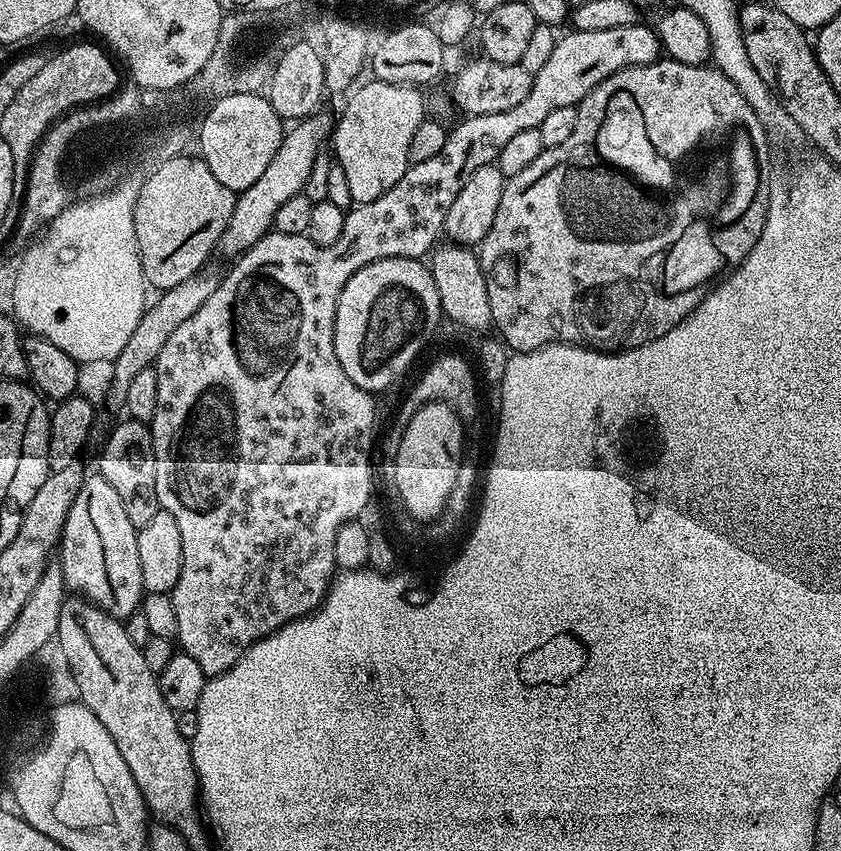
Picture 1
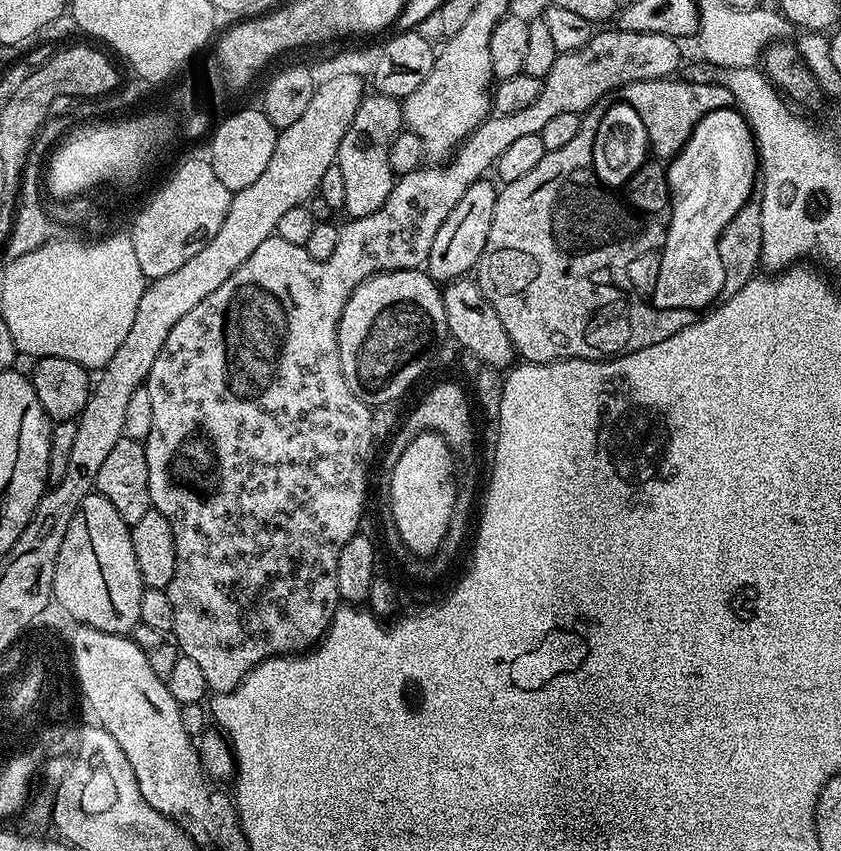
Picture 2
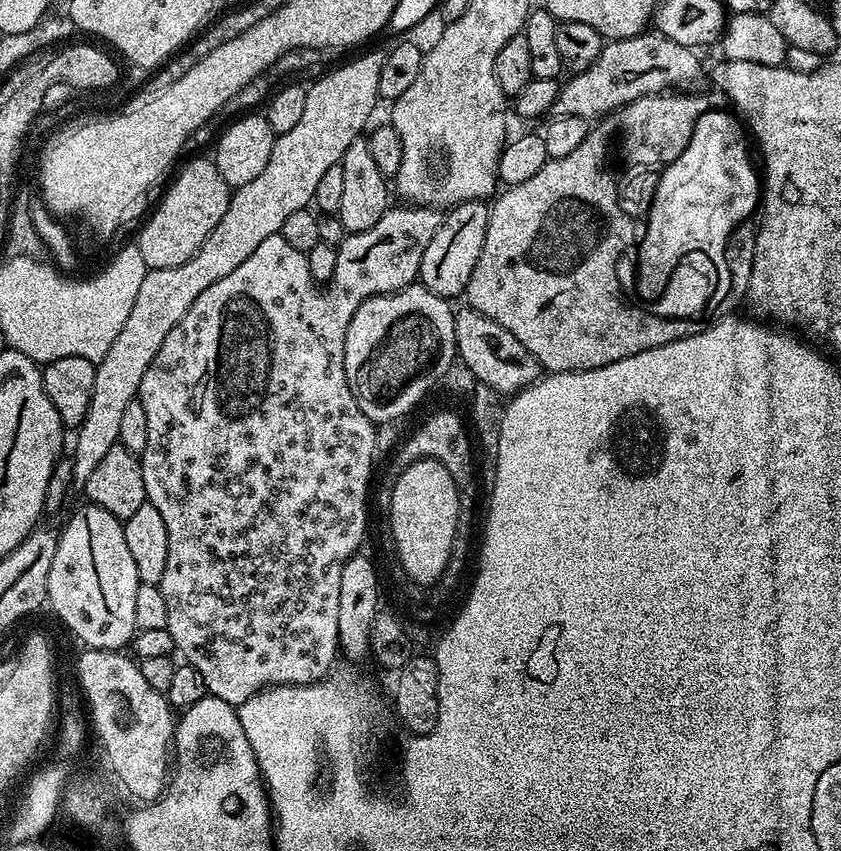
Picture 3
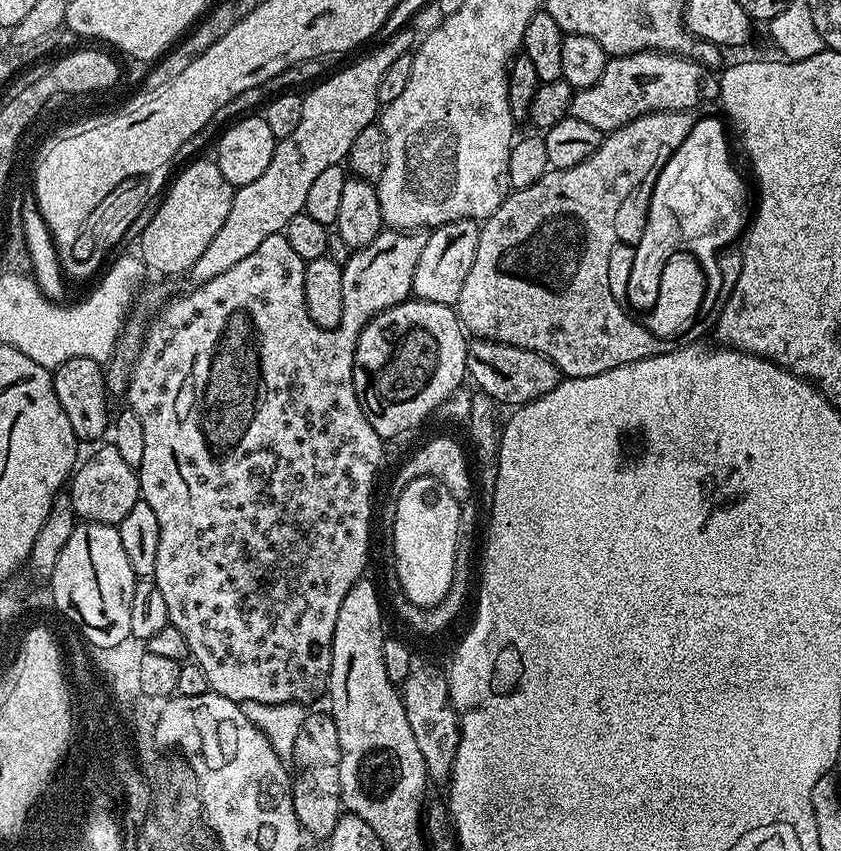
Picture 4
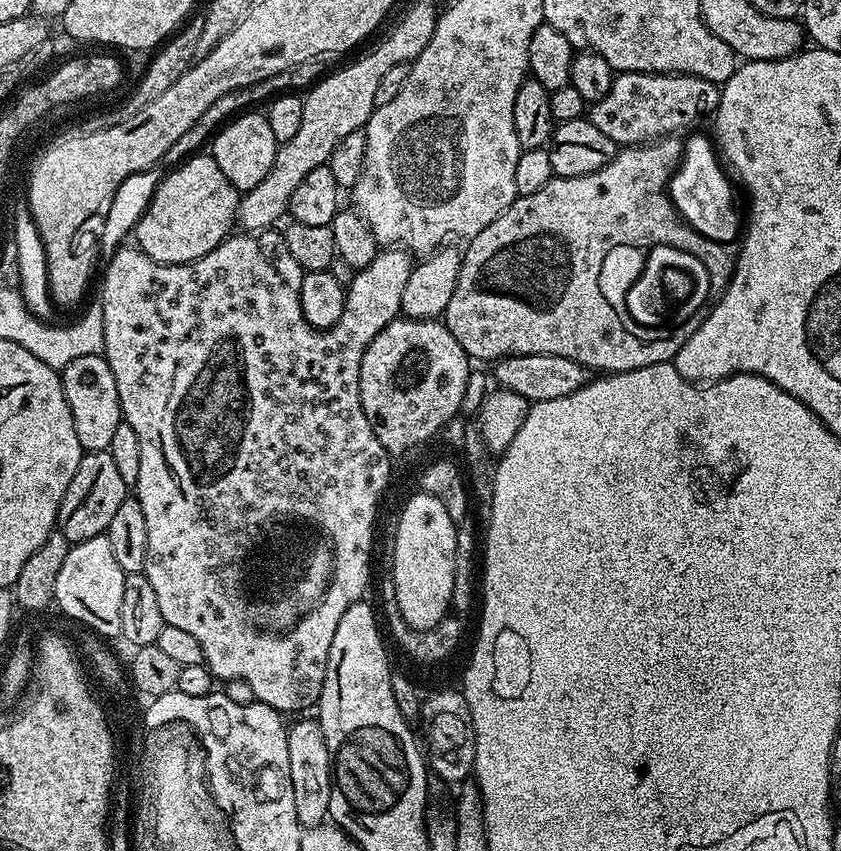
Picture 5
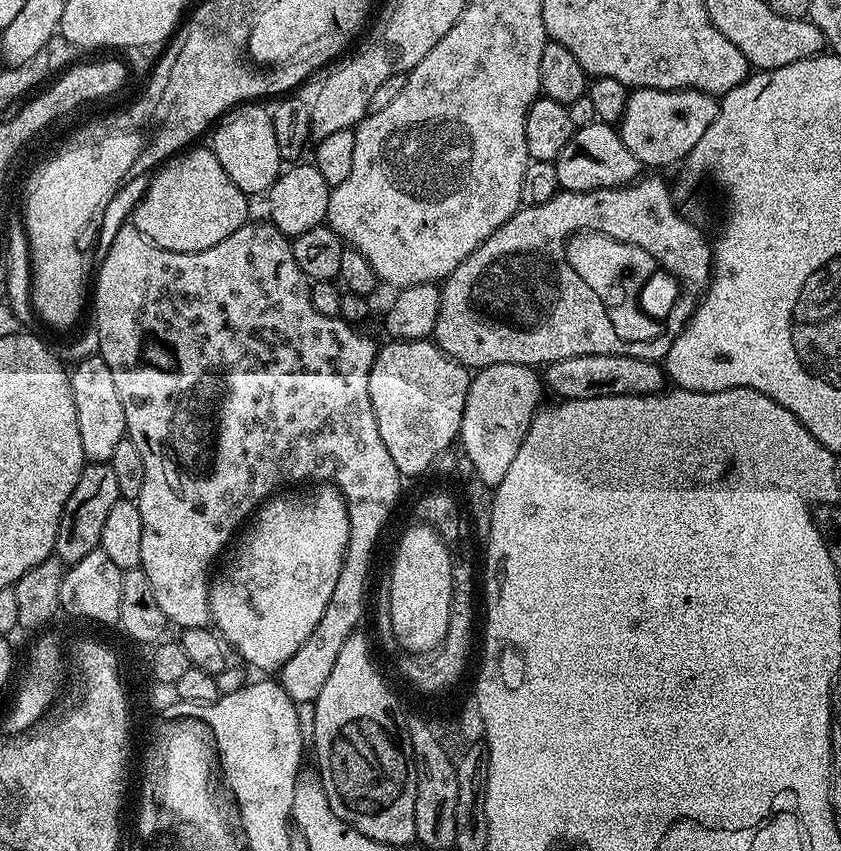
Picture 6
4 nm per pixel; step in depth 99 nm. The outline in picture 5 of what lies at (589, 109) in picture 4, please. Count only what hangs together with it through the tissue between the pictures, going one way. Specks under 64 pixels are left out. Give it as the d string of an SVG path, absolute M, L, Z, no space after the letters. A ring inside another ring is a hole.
M621 72L613 75L606 98L591 105L590 119L617 146L651 144L664 136L683 133L683 128L703 116L711 117L720 105L720 89L721 85L706 78L681 72L670 76L661 72Z

